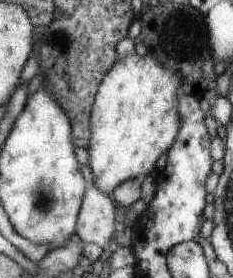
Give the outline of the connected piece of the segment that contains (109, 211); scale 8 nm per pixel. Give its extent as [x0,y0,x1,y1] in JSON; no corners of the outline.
[77,184,116,252]

